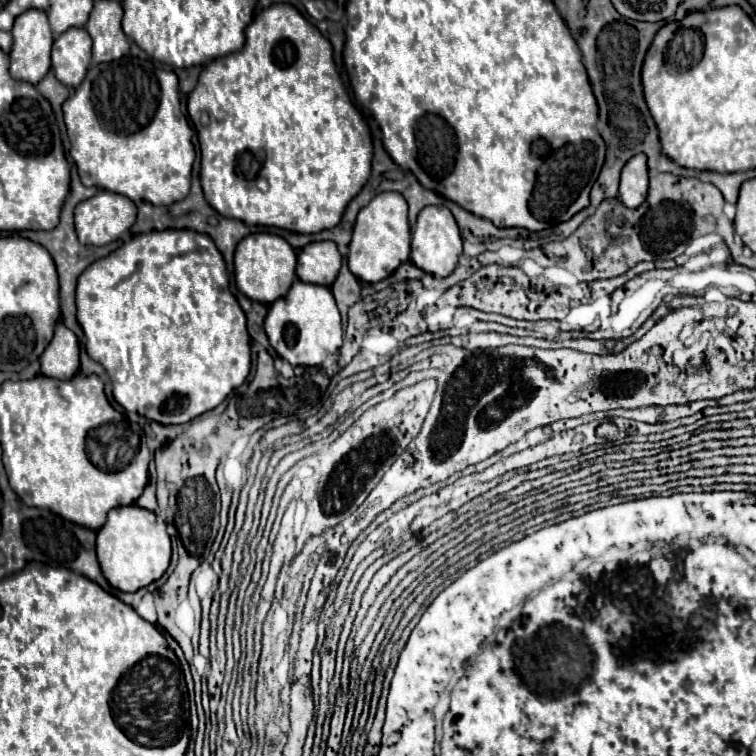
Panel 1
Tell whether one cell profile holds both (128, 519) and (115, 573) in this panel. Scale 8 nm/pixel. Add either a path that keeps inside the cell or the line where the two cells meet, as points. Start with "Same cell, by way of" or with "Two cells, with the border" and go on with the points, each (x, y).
Same cell, by way of (119, 545)

